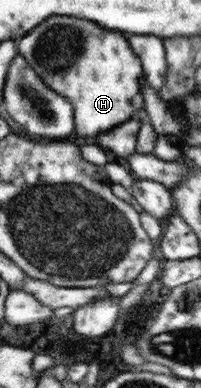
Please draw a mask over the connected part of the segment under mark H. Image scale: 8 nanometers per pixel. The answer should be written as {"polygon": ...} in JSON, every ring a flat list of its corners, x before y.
{"polygon":[[54,16,46,20,42,25,39,25,36,29,33,30,30,34,26,35,24,38,19,40,19,51,22,56,25,56,30,63,30,66,34,67,34,70,37,70,37,73,41,75,41,78,49,84,53,90,56,90,60,95,65,96,70,99,70,102,73,102,76,119,77,119,77,136,78,139,83,138,98,138,100,134,109,132,117,126,125,124,130,119,134,119,135,115,146,106,146,96,144,96,144,86,142,84,145,82,145,66,143,65,143,60,137,51,132,48,132,43,130,42,130,34,125,33,124,31,112,30,109,28,104,28,100,26,99,23,86,20,84,18,74,18,74,16]]}

